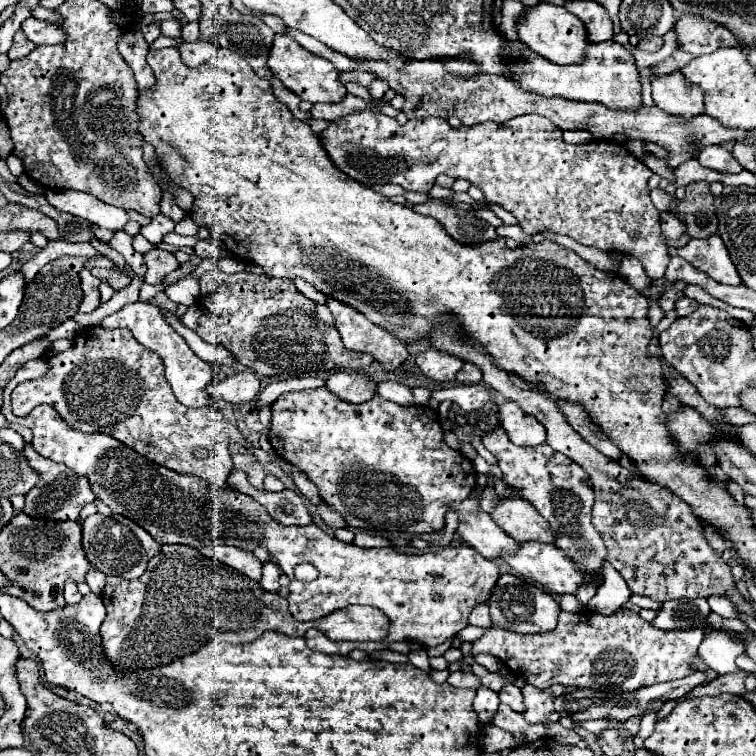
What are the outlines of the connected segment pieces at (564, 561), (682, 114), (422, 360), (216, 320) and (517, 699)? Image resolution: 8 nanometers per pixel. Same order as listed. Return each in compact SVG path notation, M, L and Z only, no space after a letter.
M524 541L518 543L518 551L516 553L502 553L500 555L502 561L506 561L514 571L518 571L520 575L532 579L534 583L538 583L540 587L544 587L550 593L556 595L566 595L566 593L576 593L578 585L584 583L586 575L580 573L574 567L574 561L568 559L556 545L552 543L540 543L540 541Z
M642 69L642 75L648 75L652 81L652 99L654 103L674 115L680 117L684 121L690 121L698 115L704 113L704 95L700 89L696 89L696 85L684 81L682 73L670 73L664 77L656 77L652 73L652 69Z
M430 347L416 357L416 365L428 379L438 381L438 383L450 383L454 381L456 373L462 369L464 361L446 351Z
M212 269L200 279L200 297L198 305L206 309L206 313L198 319L198 335L210 345L226 347L238 363L252 369L256 375L264 373L314 373L314 371L332 371L332 369L350 369L360 371L366 369L374 357L368 353L356 353L344 349L340 341L340 333L328 327L316 315L316 305L304 297L292 279L274 279L268 275L252 275L252 273L236 273L228 275L218 269Z
M506 685L502 691L500 691L500 701L510 705L516 713L524 713L526 711L526 705L522 703L522 693L516 685Z

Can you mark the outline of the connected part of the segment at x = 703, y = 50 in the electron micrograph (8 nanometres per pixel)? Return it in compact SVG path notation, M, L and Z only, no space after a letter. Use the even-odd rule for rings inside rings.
M678 17L674 31L678 47L694 57L712 53L720 47L740 47L742 51L748 51L748 45L742 43L732 31L704 17Z

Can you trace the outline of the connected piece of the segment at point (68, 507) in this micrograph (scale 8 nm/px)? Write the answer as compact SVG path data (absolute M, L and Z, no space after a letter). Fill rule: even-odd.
M26 445L24 457L28 459L28 465L40 475L40 481L34 485L34 489L30 489L24 495L26 505L24 505L22 513L28 513L30 517L44 519L44 521L80 521L82 507L96 501L96 495L92 493L92 487L88 485L88 479L72 473L72 469L68 469L66 465L60 465L56 461L40 457L32 449L32 445Z

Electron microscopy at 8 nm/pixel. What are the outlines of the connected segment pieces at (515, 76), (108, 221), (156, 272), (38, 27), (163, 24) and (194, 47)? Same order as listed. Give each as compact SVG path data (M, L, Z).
M604 41L596 45L588 45L584 51L584 61L572 65L556 65L548 59L536 55L530 49L524 53L504 53L508 57L508 79L516 81L522 89L530 93L538 93L544 97L564 97L572 101L596 101L608 105L610 109L632 109L636 111L642 107L640 99L640 73L634 63L634 57L628 53L626 47L618 45L616 41Z
M46 191L46 199L52 207L56 207L58 211L82 217L98 227L116 231L122 229L122 225L128 223L128 213L124 209L118 207L108 207L106 203L98 201L92 195L80 193L80 191Z
M156 247L144 255L144 261L148 265L148 273L146 273L144 281L152 283L152 285L158 285L168 273L172 273L180 267L178 259L172 253L156 249Z
M30 17L22 23L22 31L36 45L58 45L66 39L66 33L58 25L52 25L48 21L40 21L34 17Z
M168 19L168 21L160 21L160 29L164 35L170 37L180 37L180 21L178 19Z
M182 41L178 45L178 51L180 51L180 57L182 61L188 65L188 67L200 67L202 63L210 61L216 53L216 45L212 45L210 41L196 41L196 43L186 43Z

